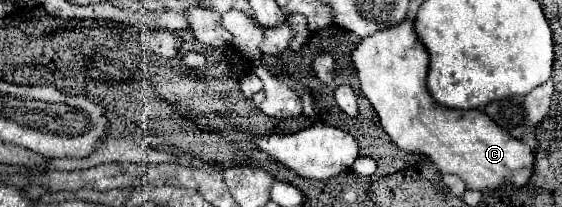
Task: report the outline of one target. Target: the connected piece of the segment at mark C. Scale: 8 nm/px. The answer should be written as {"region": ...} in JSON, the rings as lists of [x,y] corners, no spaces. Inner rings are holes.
{"region":[[[406,19],[404,23],[378,31],[376,35],[360,41],[360,45],[352,53],[354,67],[358,71],[360,87],[366,87],[366,99],[376,109],[380,123],[384,131],[390,135],[390,139],[408,153],[418,153],[428,157],[442,175],[458,175],[464,179],[466,187],[472,191],[496,191],[506,185],[512,185],[514,189],[522,189],[528,185],[532,173],[534,173],[534,151],[520,139],[512,137],[506,129],[496,125],[484,111],[478,109],[448,109],[442,107],[432,99],[426,87],[426,73],[428,73],[428,53],[424,45],[416,39],[412,21]]]}

